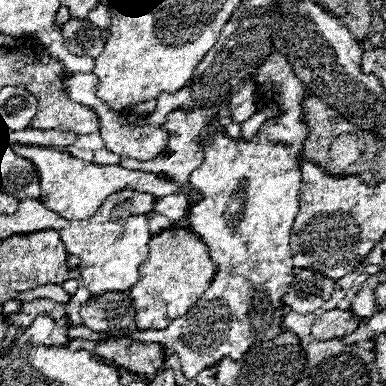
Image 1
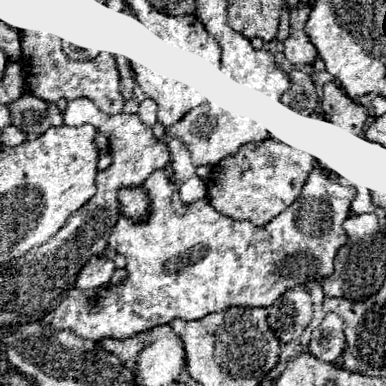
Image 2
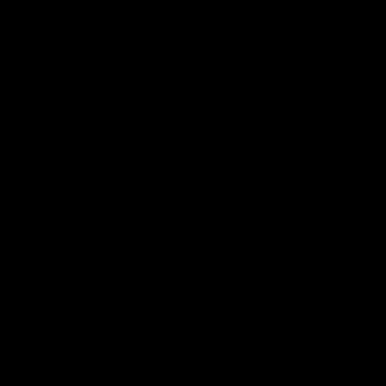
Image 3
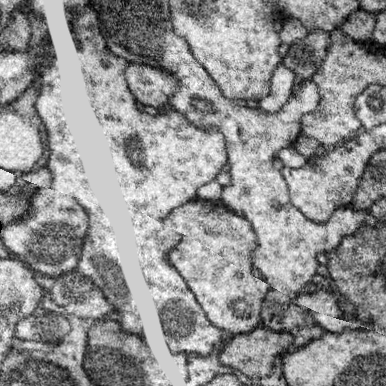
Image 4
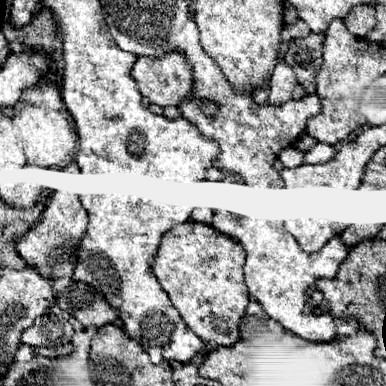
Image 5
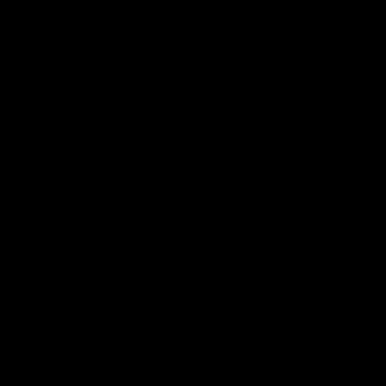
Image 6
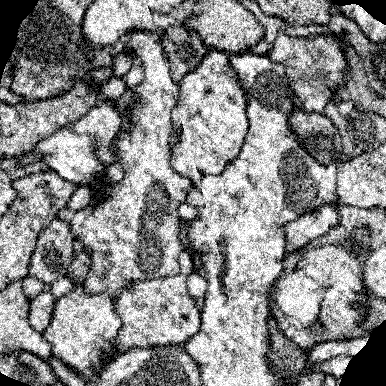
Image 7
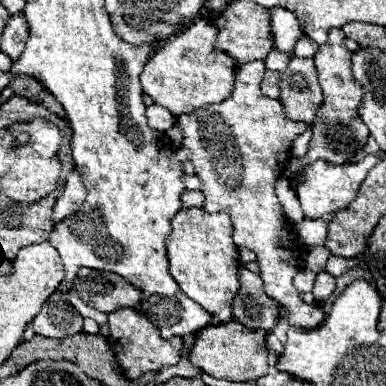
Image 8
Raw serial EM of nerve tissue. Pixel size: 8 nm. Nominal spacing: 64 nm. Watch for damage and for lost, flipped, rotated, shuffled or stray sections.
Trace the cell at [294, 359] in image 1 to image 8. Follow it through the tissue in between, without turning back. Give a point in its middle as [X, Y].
[138, 348]

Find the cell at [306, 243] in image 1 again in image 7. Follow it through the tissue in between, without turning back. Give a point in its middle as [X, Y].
[298, 232]

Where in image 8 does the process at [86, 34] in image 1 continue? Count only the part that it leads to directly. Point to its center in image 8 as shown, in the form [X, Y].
[301, 95]

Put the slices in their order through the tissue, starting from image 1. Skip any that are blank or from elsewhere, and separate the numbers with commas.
1, 2, 4, 5, 7, 8

